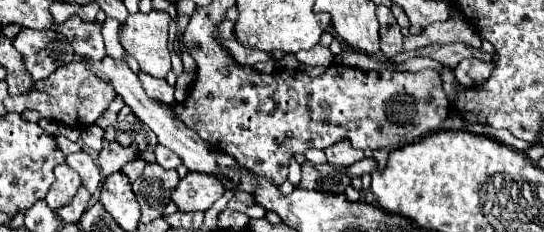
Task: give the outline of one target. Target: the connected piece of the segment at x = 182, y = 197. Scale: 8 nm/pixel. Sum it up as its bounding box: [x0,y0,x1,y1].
[171,172,225,212]

